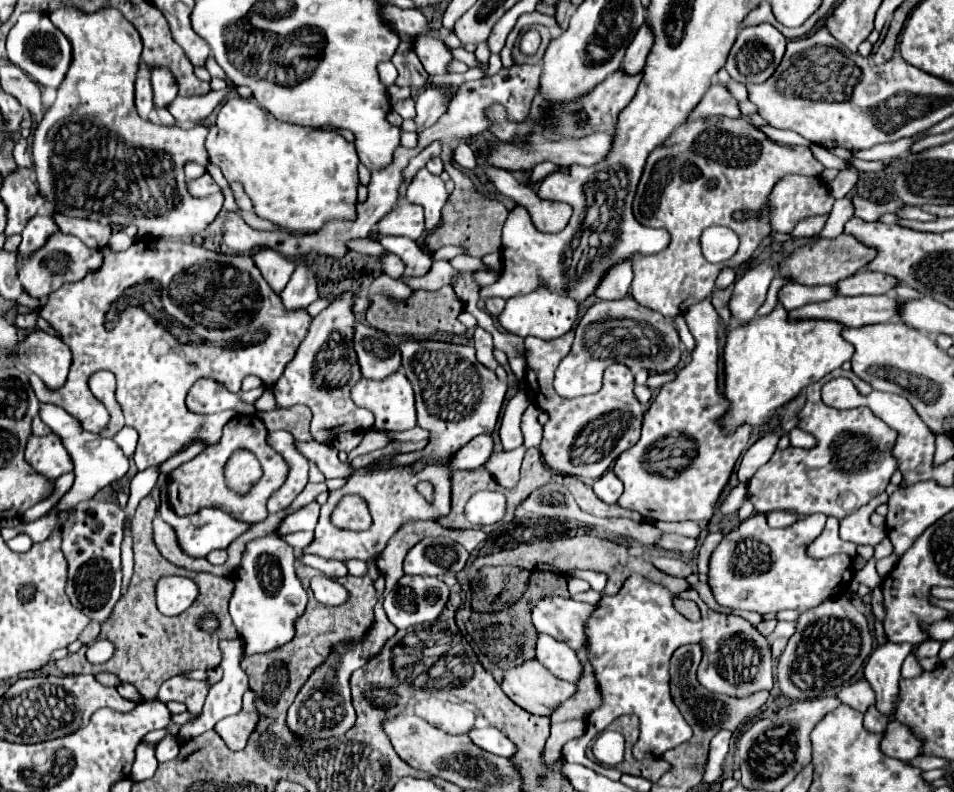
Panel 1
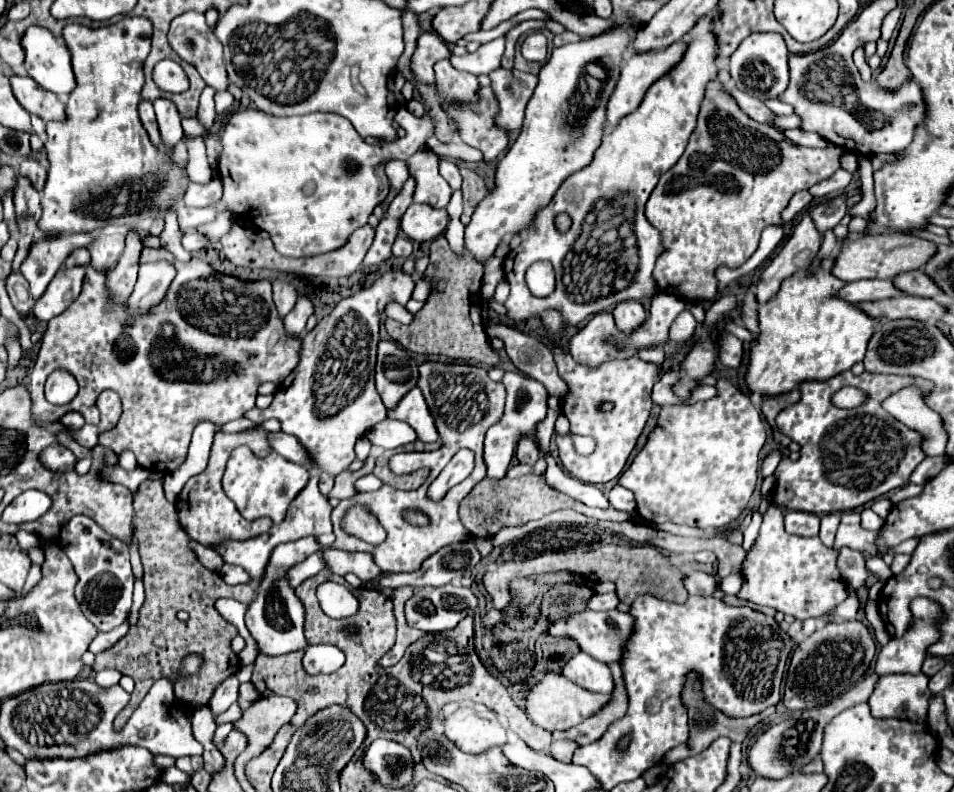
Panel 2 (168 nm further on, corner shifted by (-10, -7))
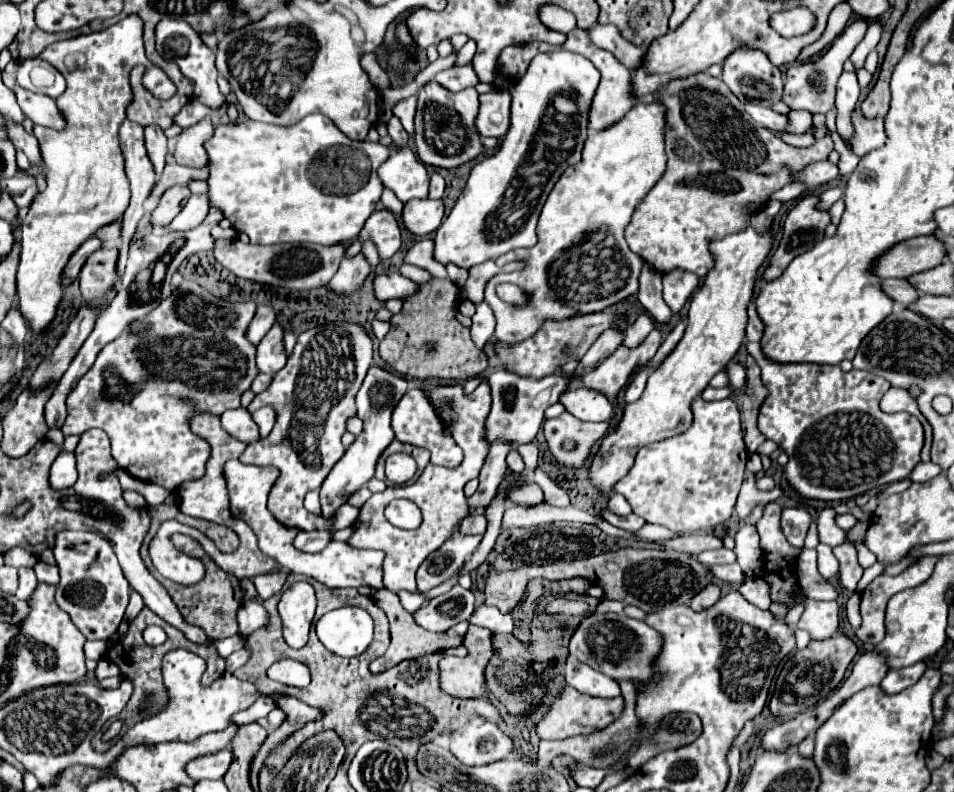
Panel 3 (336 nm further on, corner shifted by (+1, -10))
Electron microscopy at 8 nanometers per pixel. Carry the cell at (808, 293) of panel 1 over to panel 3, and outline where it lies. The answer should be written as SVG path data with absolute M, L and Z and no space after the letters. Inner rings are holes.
M883 280L881 282L881 288L883 292L897 304L901 306L909 306L911 302L917 300L919 292L913 290L913 286L909 286L907 280Z

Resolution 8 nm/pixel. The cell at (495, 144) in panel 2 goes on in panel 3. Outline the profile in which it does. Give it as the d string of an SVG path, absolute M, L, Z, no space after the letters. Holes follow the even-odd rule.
M507 90L487 92L479 96L479 114L475 126L483 138L501 138L509 130L509 102L511 96Z

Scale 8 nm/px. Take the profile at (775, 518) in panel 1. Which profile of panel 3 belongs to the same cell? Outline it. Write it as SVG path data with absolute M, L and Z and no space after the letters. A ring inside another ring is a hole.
M785 508L781 514L781 530L785 538L797 548L803 548L803 540L809 530L809 524L811 524L809 512L801 508Z

